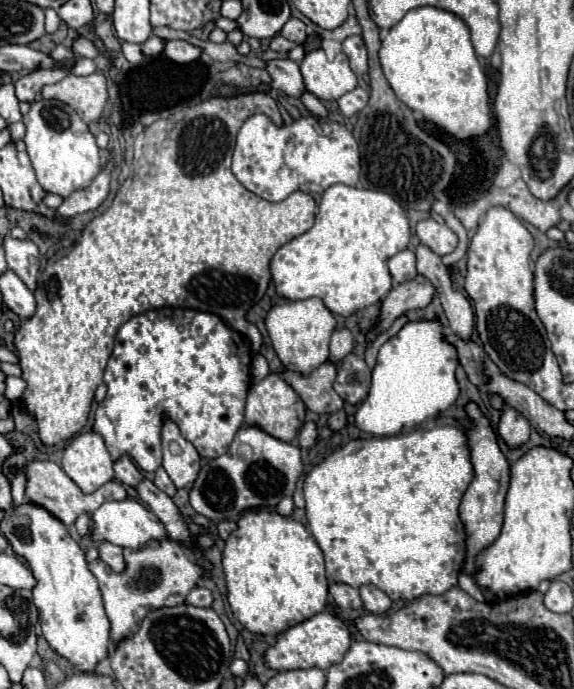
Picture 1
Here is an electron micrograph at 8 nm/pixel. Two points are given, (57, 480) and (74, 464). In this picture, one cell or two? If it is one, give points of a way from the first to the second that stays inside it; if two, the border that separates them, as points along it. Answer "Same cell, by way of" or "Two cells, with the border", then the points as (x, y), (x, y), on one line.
Two cells, with the border (59, 462), (60, 467), (63, 467), (67, 476), (85, 494), (93, 493), (103, 484), (115, 479)

